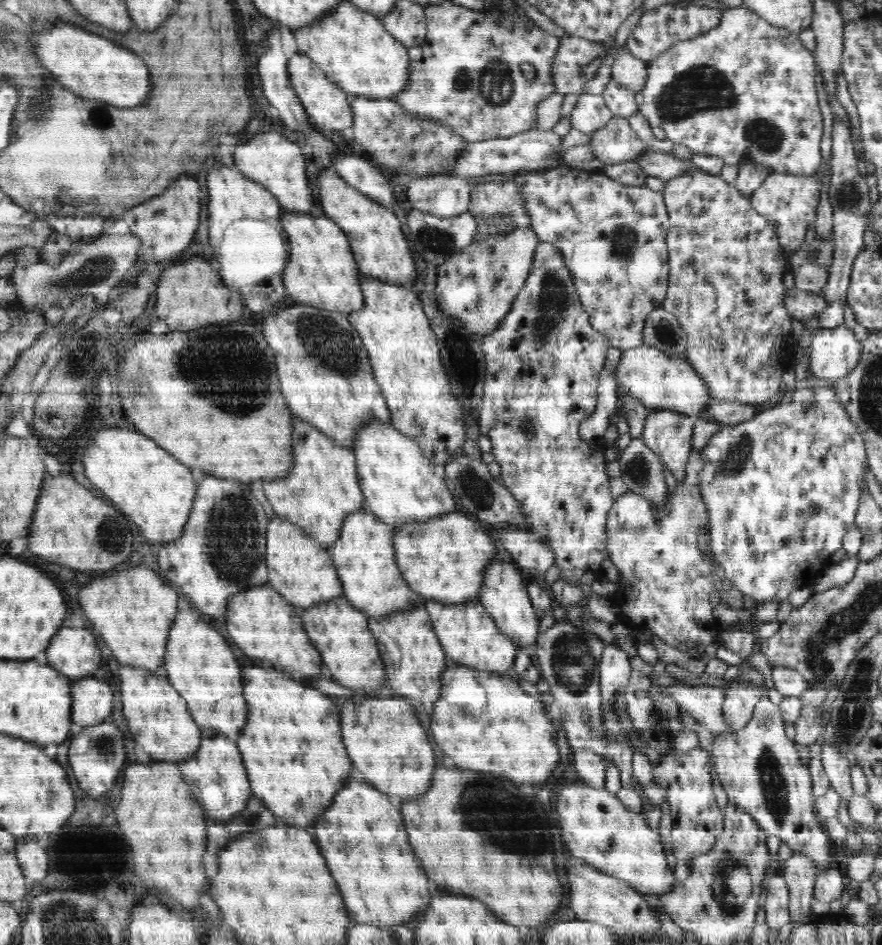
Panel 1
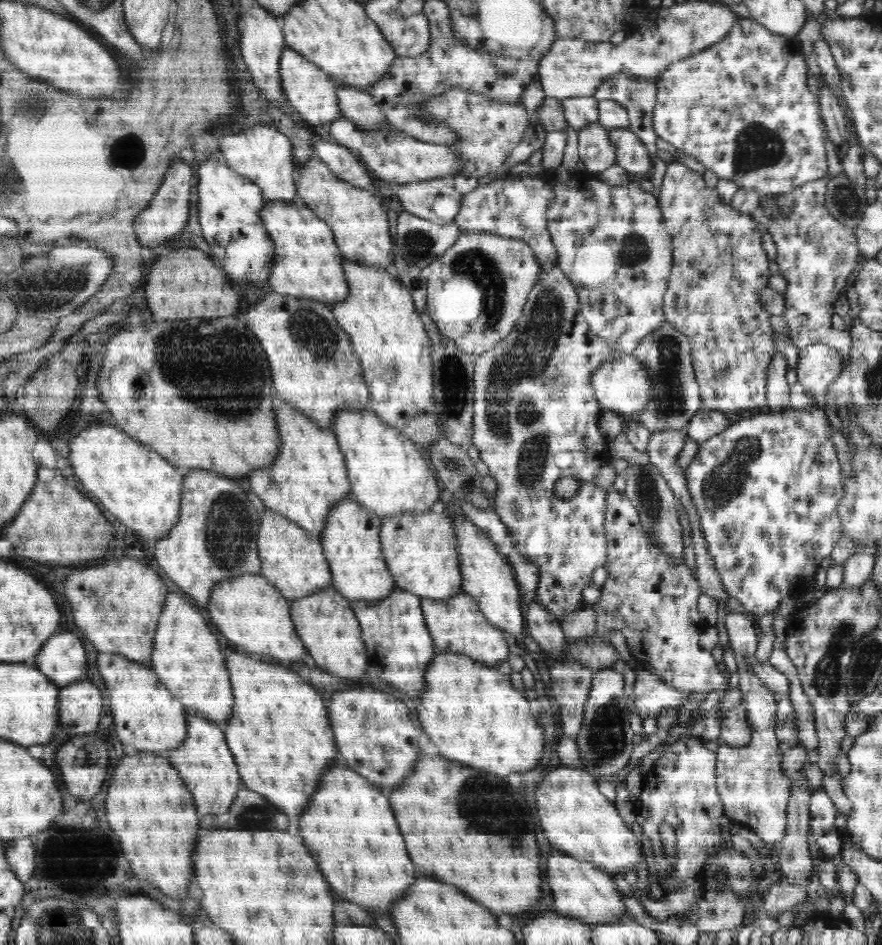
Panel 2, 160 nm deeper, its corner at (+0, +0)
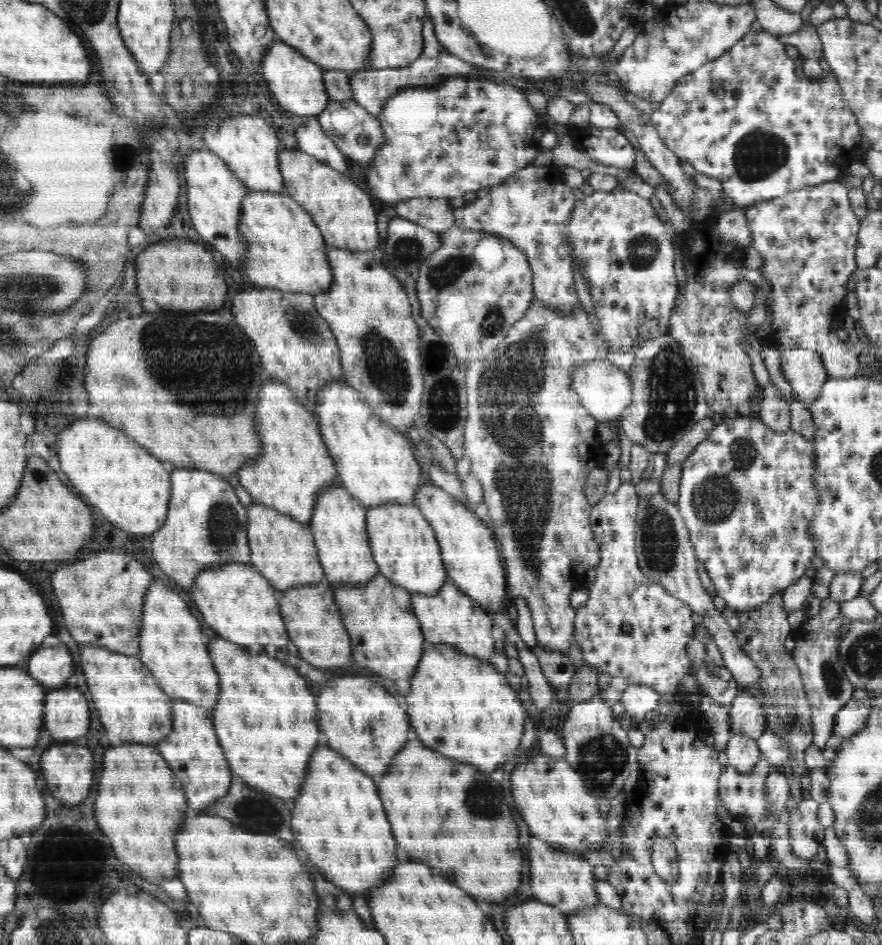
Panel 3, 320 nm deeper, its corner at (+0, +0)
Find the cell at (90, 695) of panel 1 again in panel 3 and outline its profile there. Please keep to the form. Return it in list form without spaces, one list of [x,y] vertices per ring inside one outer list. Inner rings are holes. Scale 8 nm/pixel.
[[[76,686],[46,694],[44,726],[54,740],[84,736],[90,728],[88,700]]]

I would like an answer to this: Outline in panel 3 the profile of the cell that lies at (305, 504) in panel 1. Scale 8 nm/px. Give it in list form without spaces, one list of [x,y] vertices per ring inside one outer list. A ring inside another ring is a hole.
[[[265,381],[262,386],[262,398],[258,404],[258,434],[261,439],[261,455],[241,466],[238,482],[251,494],[254,502],[272,507],[279,513],[293,518],[295,521],[308,524],[313,517],[313,510],[318,504],[322,492],[326,492],[338,483],[337,468],[333,458],[329,456],[328,446],[321,437],[321,427],[315,413],[298,402],[290,387],[278,381]]]

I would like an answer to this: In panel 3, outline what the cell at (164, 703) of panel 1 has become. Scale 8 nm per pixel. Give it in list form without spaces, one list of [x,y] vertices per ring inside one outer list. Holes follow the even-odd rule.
[[[80,644],[79,652],[79,666],[81,666],[82,674],[84,674],[88,690],[90,690],[90,700],[94,702],[94,706],[98,710],[100,722],[106,730],[108,740],[114,744],[113,747],[120,745],[156,746],[158,742],[164,741],[174,732],[172,699],[161,689],[154,675],[138,656],[128,656],[104,647]]]

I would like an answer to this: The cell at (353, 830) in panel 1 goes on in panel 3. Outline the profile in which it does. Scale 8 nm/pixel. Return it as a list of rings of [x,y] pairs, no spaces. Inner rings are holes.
[[[320,745],[310,758],[310,774],[306,774],[306,786],[302,786],[302,796],[294,802],[292,810],[292,830],[296,840],[308,852],[310,860],[316,864],[320,874],[350,894],[355,901],[360,900],[370,889],[386,884],[392,868],[397,868],[396,842],[390,834],[390,824],[386,820],[377,783],[352,762],[338,755],[334,749]]]

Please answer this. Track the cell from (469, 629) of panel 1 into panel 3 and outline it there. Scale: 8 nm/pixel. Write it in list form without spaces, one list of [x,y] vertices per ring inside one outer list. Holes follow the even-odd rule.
[[[448,580],[433,595],[411,593],[413,613],[421,623],[425,642],[428,645],[450,645],[461,653],[490,661],[494,652],[492,636],[492,615],[480,609],[480,605],[464,594],[452,581]]]

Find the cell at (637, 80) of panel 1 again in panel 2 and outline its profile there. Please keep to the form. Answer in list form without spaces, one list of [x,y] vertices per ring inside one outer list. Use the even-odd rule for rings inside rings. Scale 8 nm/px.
[[[621,72],[610,74],[594,91],[593,97],[598,101],[614,100],[624,106],[629,118],[628,128],[642,141],[649,154],[654,154],[658,150],[656,140],[659,137],[653,127],[657,88],[647,80]]]

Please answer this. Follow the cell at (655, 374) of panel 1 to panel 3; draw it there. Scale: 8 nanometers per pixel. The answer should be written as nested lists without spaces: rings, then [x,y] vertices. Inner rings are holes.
[[[607,358],[588,361],[573,370],[572,378],[574,393],[581,400],[582,407],[596,420],[611,423],[618,418],[624,409],[632,404],[632,383],[629,374],[620,370]]]

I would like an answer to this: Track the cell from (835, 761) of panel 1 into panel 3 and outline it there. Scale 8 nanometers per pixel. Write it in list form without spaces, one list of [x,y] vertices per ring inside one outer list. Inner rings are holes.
[[[832,598],[822,599],[818,616],[812,620],[806,620],[791,632],[795,647],[790,655],[801,674],[803,687],[810,703],[810,711],[812,711],[810,724],[811,729],[814,730],[814,745],[820,749],[826,749],[826,743],[834,734],[833,726],[836,716],[839,710],[853,699],[852,692],[856,689],[842,668],[836,646],[836,634],[839,634],[840,643],[842,628],[847,628],[852,622],[842,616],[840,607],[840,603],[834,602]]]

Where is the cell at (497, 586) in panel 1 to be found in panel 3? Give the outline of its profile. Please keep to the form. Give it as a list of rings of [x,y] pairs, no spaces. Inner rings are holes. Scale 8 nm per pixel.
[[[429,479],[421,484],[412,503],[419,507],[436,533],[448,580],[474,599],[480,609],[490,615],[500,613],[506,606],[506,592],[508,593],[505,562],[500,546],[485,521]]]

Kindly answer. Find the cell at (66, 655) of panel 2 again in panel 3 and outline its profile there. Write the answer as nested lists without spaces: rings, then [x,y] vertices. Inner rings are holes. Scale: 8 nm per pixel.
[[[40,646],[26,662],[29,675],[50,688],[66,686],[66,680],[75,674],[76,665],[66,646]]]

